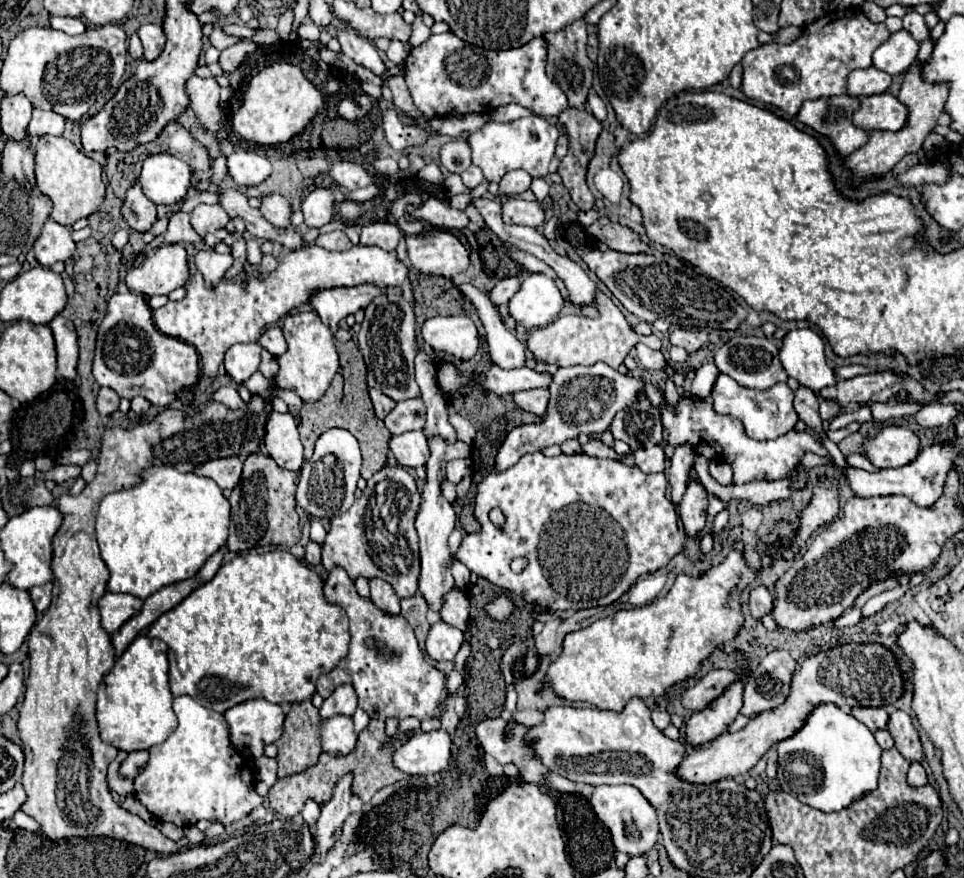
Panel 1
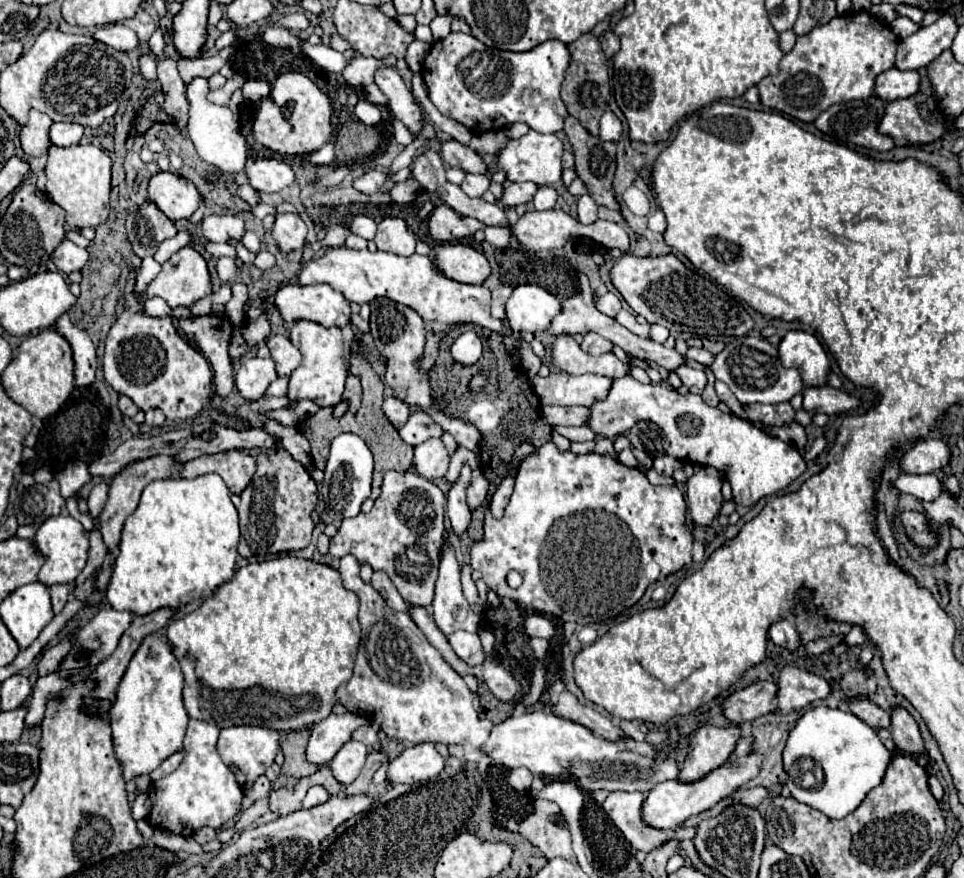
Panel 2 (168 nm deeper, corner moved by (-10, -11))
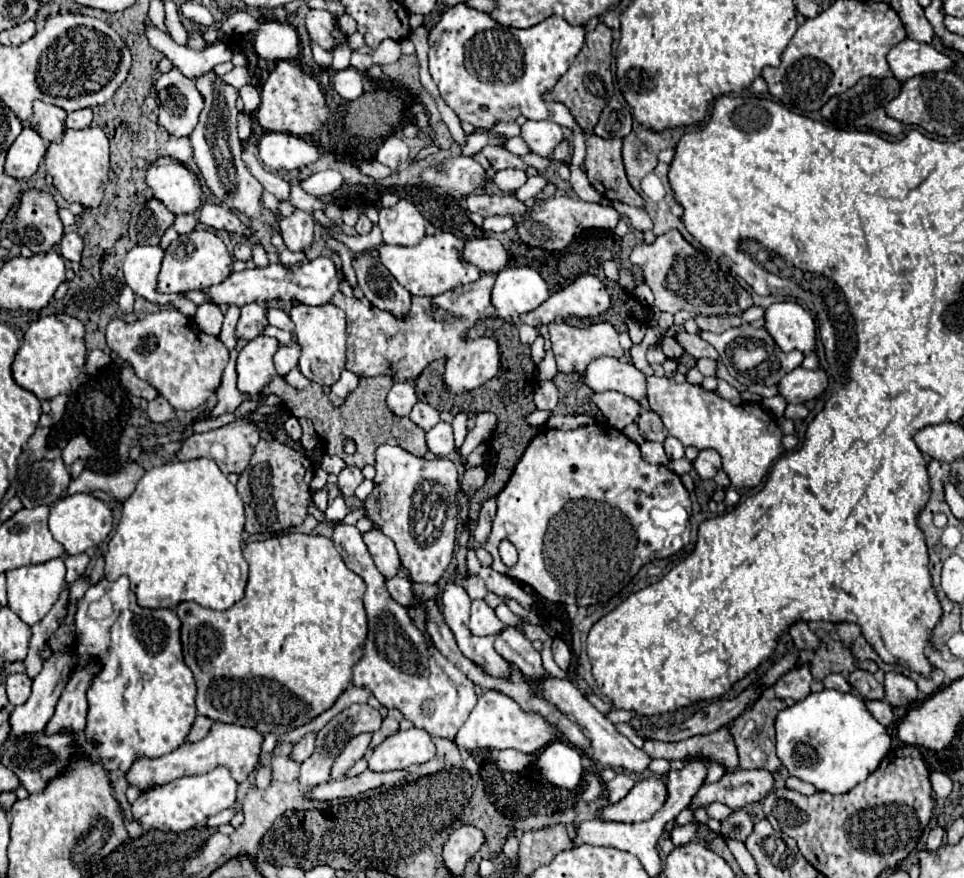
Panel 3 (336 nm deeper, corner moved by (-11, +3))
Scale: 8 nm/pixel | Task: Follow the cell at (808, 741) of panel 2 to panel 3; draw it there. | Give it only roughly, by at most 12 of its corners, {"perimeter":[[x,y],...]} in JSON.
{"perimeter":[[828,688],[780,710],[776,754],[830,794],[892,746],[860,698]]}

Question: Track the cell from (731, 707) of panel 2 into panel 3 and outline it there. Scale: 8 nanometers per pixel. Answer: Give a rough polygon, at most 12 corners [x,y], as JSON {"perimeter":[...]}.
{"perimeter":[[808,666],[794,668],[778,678],[778,698],[802,700],[810,694]]}

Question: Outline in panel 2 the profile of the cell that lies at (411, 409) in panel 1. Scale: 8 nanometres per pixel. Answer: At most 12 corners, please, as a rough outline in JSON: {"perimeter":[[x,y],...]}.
{"perimeter":[[413,412],[401,438],[417,446],[439,438],[443,428],[425,412]]}

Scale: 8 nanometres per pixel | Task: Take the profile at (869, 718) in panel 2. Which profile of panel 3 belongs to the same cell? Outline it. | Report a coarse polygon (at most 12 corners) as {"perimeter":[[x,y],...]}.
{"perimeter":[[854,670],[848,682],[864,700],[882,700],[884,688],[866,670]]}

